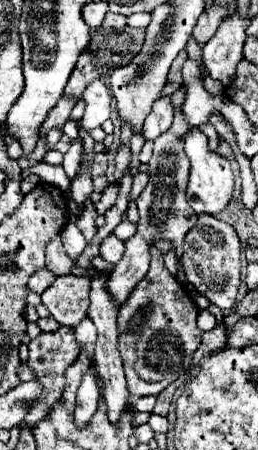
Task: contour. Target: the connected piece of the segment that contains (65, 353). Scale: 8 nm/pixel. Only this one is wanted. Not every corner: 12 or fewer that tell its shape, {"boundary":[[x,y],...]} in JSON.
{"boundary":[[72,327],[28,343],[28,365],[44,383],[20,427],[34,427],[56,405],[64,371],[80,349]]}

